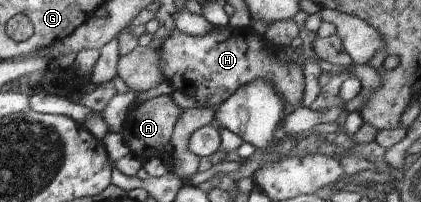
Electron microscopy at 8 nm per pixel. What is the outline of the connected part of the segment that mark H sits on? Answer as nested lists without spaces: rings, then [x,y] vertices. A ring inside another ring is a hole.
[[[223,25],[215,26],[210,33],[202,35],[202,37],[192,37],[192,35],[184,35],[177,28],[172,30],[169,35],[160,39],[160,45],[156,49],[158,53],[158,73],[161,80],[168,83],[174,88],[192,97],[197,105],[195,107],[216,107],[222,105],[240,85],[250,83],[252,79],[266,79],[268,83],[272,83],[274,91],[280,95],[282,99],[282,111],[286,105],[295,105],[302,99],[304,93],[304,75],[300,69],[299,56],[294,51],[289,51],[285,47],[286,40],[267,39],[264,35],[260,35],[251,30],[251,27],[230,27]],[[272,45],[284,48],[288,55],[279,57],[276,51],[272,49]]]

